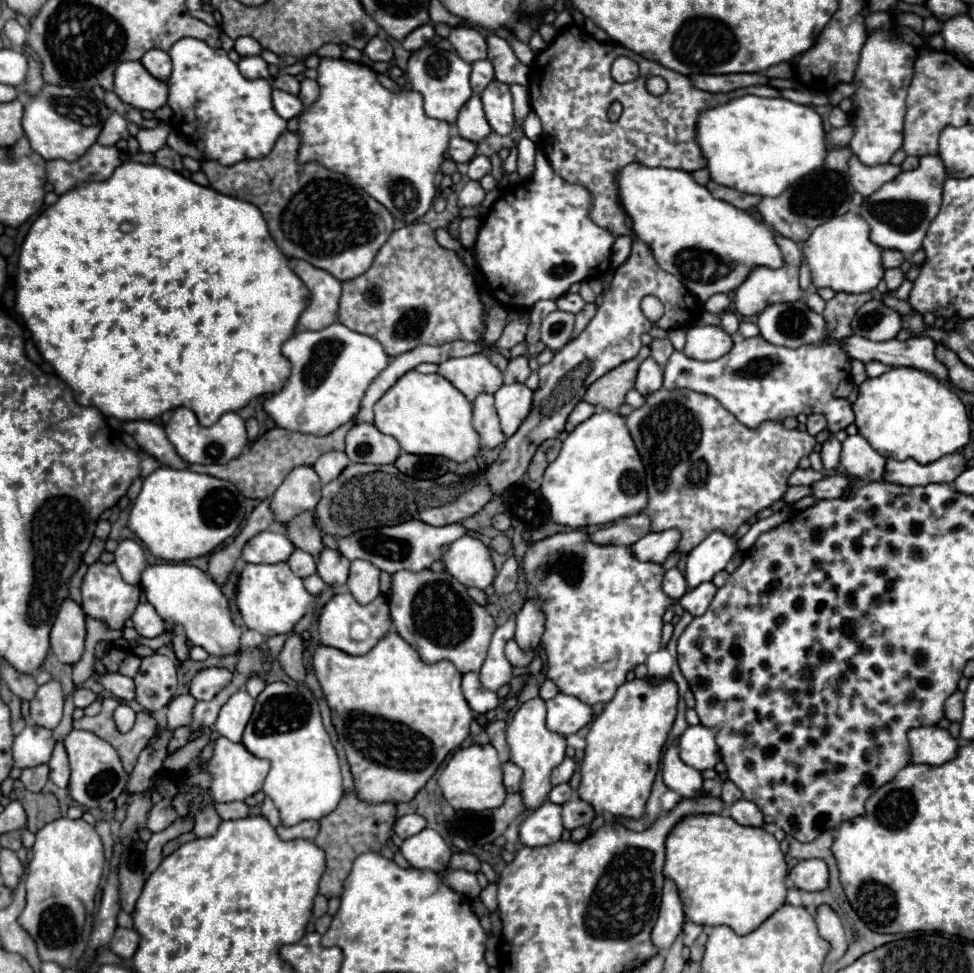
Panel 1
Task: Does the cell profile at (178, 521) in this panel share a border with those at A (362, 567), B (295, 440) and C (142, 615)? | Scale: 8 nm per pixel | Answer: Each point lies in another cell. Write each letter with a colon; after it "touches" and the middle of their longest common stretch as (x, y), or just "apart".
A: apart
B: touches (221, 478)
C: apart

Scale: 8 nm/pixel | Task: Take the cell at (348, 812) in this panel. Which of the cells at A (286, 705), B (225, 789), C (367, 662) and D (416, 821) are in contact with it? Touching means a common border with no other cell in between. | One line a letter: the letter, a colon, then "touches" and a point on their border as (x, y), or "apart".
A: touches (332, 810)
B: apart
C: touches (368, 802)
D: touches (393, 824)

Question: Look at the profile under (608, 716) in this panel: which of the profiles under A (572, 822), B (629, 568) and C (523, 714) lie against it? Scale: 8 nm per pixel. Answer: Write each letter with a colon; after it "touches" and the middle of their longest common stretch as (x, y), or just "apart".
A: touches (587, 804)
B: touches (615, 692)
C: apart

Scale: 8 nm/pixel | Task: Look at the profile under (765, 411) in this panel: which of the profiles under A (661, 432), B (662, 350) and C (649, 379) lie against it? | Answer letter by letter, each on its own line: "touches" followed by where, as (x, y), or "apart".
A: touches (722, 405)
B: touches (668, 358)
C: touches (662, 376)

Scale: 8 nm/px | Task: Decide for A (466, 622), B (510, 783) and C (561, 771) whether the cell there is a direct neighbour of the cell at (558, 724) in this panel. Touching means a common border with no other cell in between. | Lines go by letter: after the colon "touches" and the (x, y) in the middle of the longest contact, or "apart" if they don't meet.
A: apart
B: apart
C: apart

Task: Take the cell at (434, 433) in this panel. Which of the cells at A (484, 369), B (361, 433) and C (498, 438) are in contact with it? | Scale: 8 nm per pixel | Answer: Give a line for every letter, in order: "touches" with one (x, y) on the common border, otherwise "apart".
A: touches (454, 386)
B: touches (388, 434)
C: touches (473, 425)

